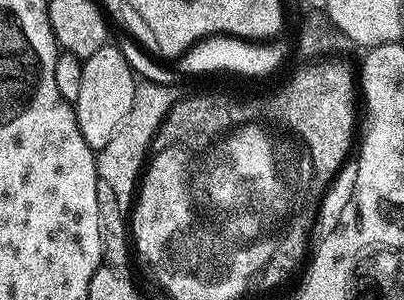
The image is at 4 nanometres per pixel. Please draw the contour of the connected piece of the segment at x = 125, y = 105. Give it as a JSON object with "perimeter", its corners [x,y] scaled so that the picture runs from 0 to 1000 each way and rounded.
{"perimeter":[[[282,147],[240,160],[230,187],[205,197],[200,227],[200,297],[191,303],[191,333],[181,343],[186,397],[200,427],[200,453],[210,453],[210,480],[243,507],[270,480],[280,440],[290,440],[290,413],[309,400],[319,360],[329,360],[329,307],[339,283],[339,257],[324,237],[324,207]]]}

